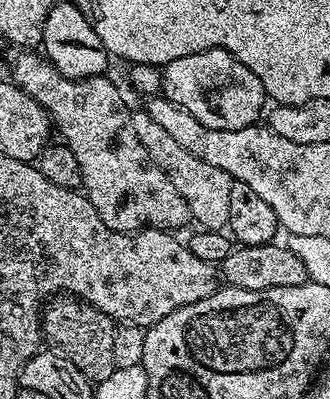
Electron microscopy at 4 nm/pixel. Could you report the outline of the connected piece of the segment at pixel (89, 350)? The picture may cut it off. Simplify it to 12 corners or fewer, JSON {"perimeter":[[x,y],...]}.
{"perimeter":[[74,294],[56,295],[41,324],[87,380],[116,369],[116,321]]}

